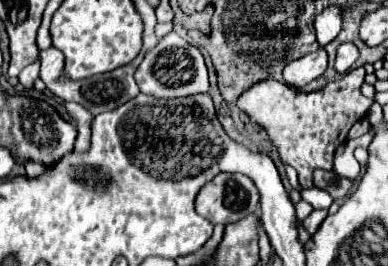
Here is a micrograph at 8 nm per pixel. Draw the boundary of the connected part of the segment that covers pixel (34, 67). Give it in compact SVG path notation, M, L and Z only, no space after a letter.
M35 60L33 64L29 64L27 68L23 68L21 70L21 74L19 74L19 80L21 80L21 84L25 84L27 88L31 88L33 86L33 80L39 76L39 62Z

